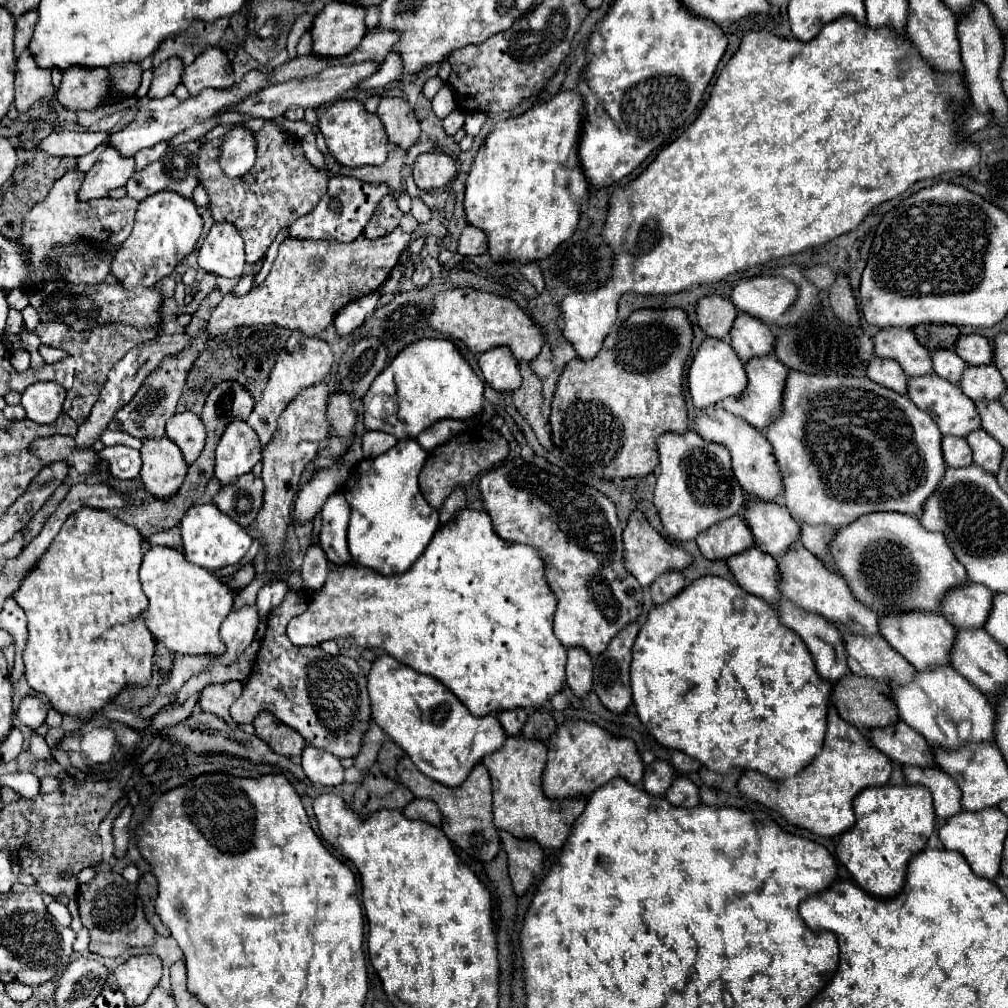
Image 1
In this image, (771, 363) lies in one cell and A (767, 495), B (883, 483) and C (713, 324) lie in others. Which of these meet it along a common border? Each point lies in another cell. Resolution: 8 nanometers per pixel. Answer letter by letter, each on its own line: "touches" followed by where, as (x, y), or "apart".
A: touches (740, 418)
B: touches (782, 402)
C: apart

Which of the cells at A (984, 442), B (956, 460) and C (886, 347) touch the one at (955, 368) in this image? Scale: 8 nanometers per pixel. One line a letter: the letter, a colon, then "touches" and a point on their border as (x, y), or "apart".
A: apart
B: apart
C: touches (932, 363)

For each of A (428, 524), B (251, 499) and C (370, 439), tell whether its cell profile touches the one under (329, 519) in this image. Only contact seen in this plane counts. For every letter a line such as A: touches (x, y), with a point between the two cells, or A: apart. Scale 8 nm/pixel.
A: touches (348, 525)
B: apart
C: apart

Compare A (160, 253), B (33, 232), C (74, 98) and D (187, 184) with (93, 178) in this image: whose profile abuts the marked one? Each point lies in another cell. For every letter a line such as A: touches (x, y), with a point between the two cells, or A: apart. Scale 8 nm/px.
A: apart
B: touches (86, 199)
C: apart
D: touches (129, 178)

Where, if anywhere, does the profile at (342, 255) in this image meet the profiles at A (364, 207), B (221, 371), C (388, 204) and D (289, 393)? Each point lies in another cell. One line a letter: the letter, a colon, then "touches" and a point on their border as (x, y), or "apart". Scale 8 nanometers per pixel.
A: touches (325, 239)
B: touches (253, 326)
C: touches (379, 236)
D: touches (304, 333)

